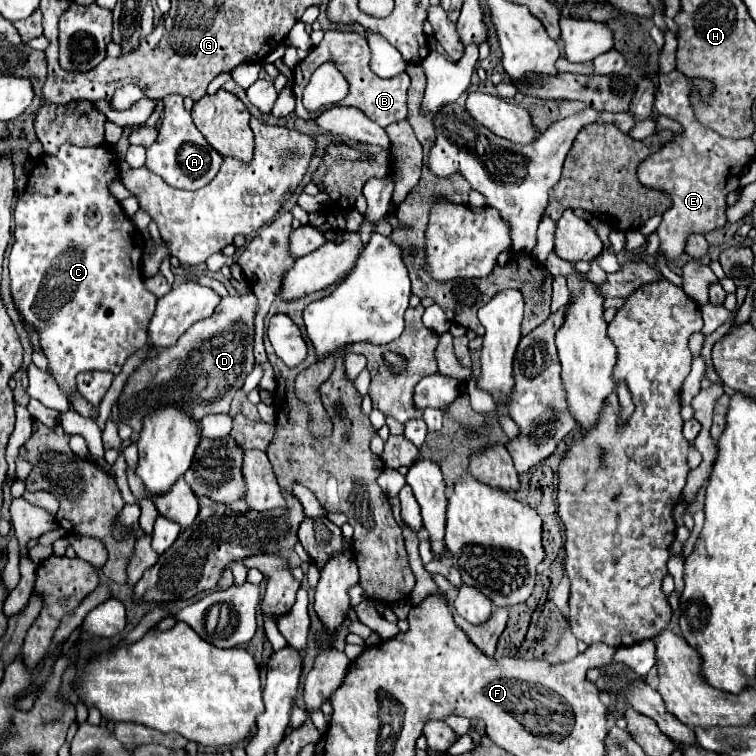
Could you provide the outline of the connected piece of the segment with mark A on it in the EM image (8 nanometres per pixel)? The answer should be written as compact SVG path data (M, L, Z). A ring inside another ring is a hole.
M166 96L164 104L164 118L158 126L160 134L156 142L146 148L146 168L174 188L198 190L218 174L222 156L204 140L204 136L200 136L200 130L194 126L190 112L186 112L182 106L182 96Z

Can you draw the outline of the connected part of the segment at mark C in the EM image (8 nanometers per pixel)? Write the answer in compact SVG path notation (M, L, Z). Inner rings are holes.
M106 142L92 146L92 148L62 144L60 150L54 156L44 154L34 162L30 176L28 176L26 190L24 190L24 194L18 196L18 202L16 202L16 208L14 208L14 244L12 244L12 250L10 250L10 264L8 264L8 268L10 268L10 292L12 292L18 314L40 334L40 344L42 344L44 354L48 358L50 372L52 372L52 376L56 378L56 382L60 384L60 388L66 396L70 396L76 390L76 374L78 372L110 370L112 368L112 374L118 374L122 370L124 362L148 342L148 324L150 324L150 318L152 318L152 312L154 312L156 300L158 300L144 286L144 276L142 276L144 238L138 232L138 228L134 226L134 222L124 214L120 202L116 200L116 196L108 188L114 180L118 180L118 156L116 156L112 146L106 146Z

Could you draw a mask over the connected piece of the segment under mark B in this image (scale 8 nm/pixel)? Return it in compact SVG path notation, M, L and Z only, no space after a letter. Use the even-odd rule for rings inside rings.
M326 30L322 42L318 46L314 46L308 56L304 60L300 60L296 66L294 66L294 76L292 76L292 92L296 96L296 116L300 118L306 118L306 120L312 120L314 114L308 112L304 106L302 106L302 92L312 76L312 72L324 64L324 62L334 62L338 72L348 80L349 92L346 97L338 104L342 106L350 106L362 110L372 122L380 124L382 128L386 128L388 124L392 122L400 122L407 117L407 92L410 86L410 78L406 72L400 72L392 78L380 78L376 76L368 62L370 62L370 50L368 50L368 44L366 44L366 38L360 36L358 32L350 32L350 30Z

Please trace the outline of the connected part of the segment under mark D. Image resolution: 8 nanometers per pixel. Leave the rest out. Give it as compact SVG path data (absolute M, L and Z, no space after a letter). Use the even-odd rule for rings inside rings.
M226 296L210 318L190 326L174 346L146 358L126 380L118 398L118 420L128 424L134 434L142 428L142 418L160 402L180 402L196 418L206 414L228 414L234 394L242 388L244 378L254 364L254 310L256 296Z

